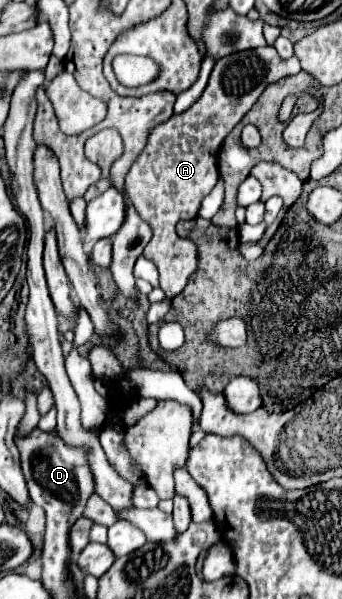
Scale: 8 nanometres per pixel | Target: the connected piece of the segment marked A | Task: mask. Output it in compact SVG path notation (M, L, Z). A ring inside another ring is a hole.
M270 45L218 59L196 107L154 127L144 151L136 157L136 163L132 163L128 177L124 177L128 199L154 231L144 249L144 257L156 265L160 288L170 300L186 287L186 281L192 271L196 271L198 263L196 243L192 239L182 239L176 233L176 225L178 221L192 221L198 217L202 199L219 179L217 161L222 141L270 83L288 77L288 61L290 59L282 59Z

